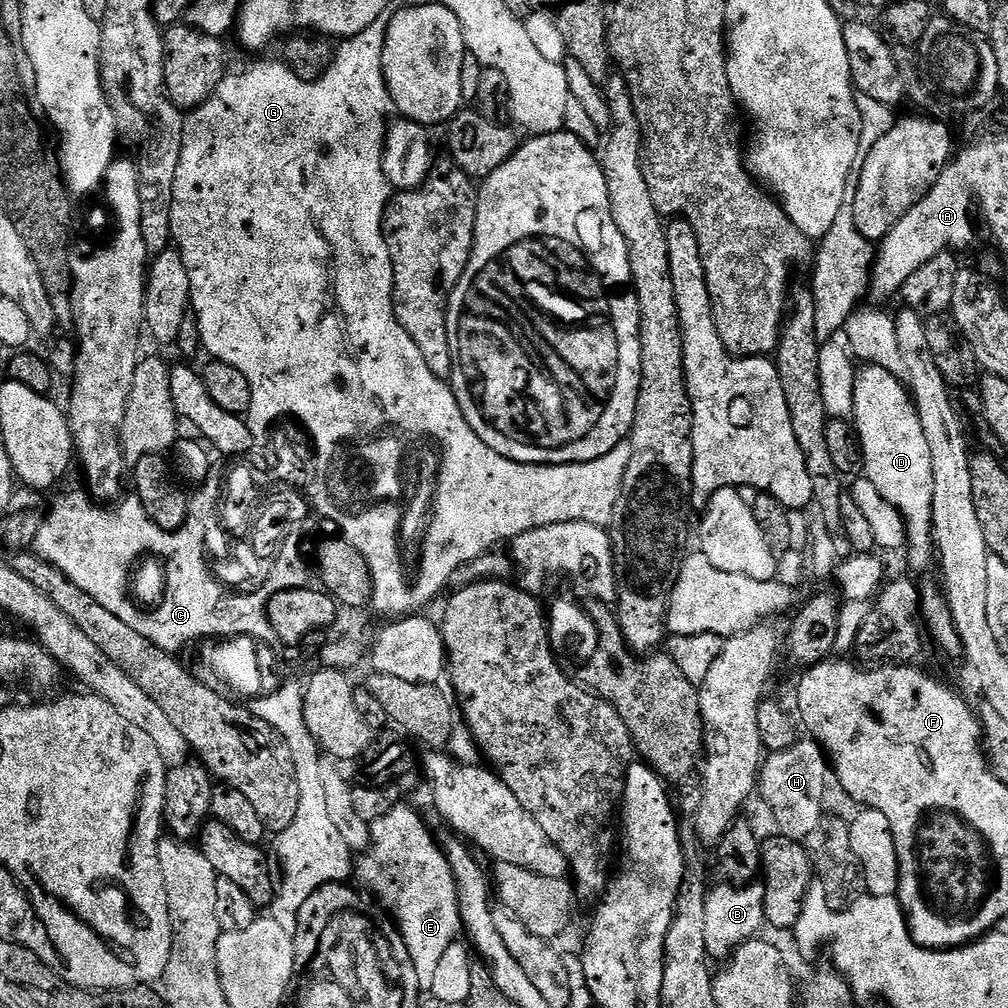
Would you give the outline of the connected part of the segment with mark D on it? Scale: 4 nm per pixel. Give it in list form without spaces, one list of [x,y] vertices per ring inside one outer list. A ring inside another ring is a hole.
[[[886,369],[880,371],[880,376],[872,376],[872,380],[876,380],[876,384],[872,384],[872,380],[862,380],[859,377],[856,381],[860,384],[860,408],[864,408],[864,412],[868,412],[868,416],[864,416],[864,437],[858,440],[859,447],[868,444],[868,456],[863,459],[862,472],[866,476],[872,472],[872,477],[869,478],[870,482],[876,480],[874,486],[878,488],[878,493],[882,494],[882,498],[888,502],[892,508],[908,523],[908,540],[906,540],[906,547],[910,553],[910,564],[913,569],[924,568],[928,564],[928,559],[933,559],[934,556],[934,539],[932,527],[932,495],[934,494],[934,470],[931,469],[931,456],[930,449],[926,442],[926,435],[923,434],[922,424],[919,421],[919,414],[916,413],[916,406],[913,404],[913,397],[910,395],[909,389],[906,387],[905,381],[899,375],[888,372]]]

